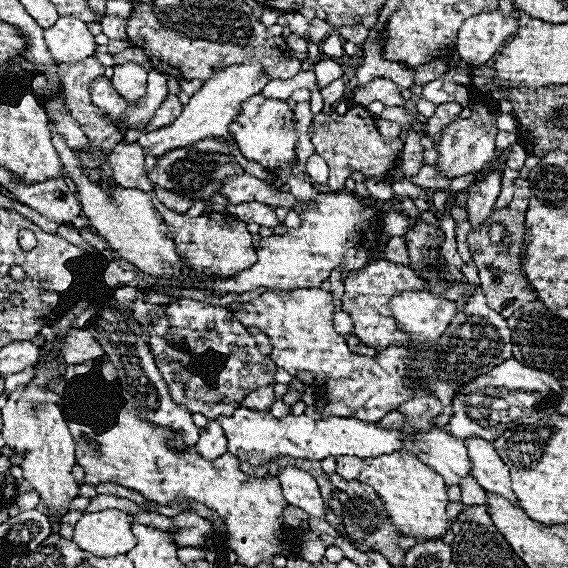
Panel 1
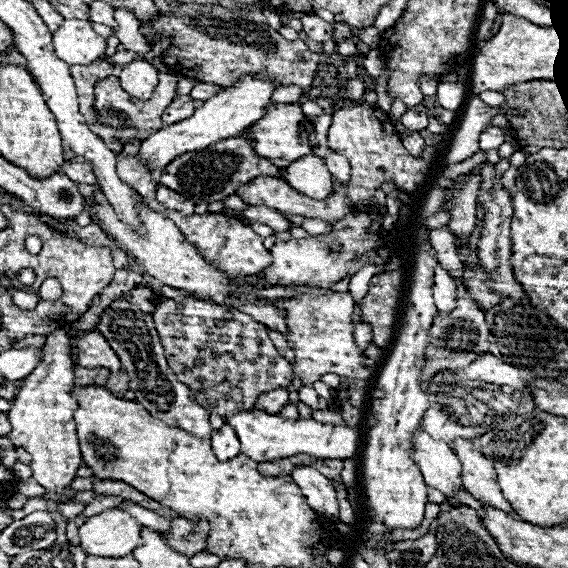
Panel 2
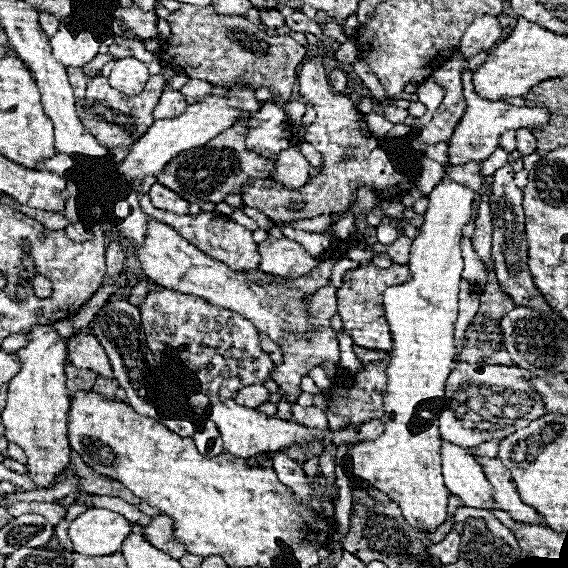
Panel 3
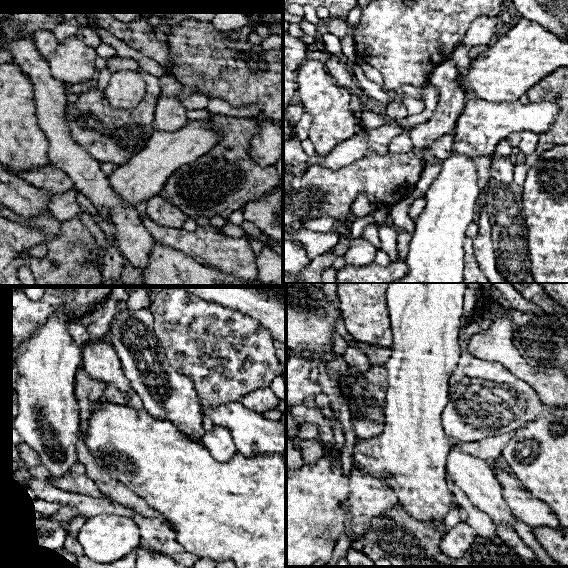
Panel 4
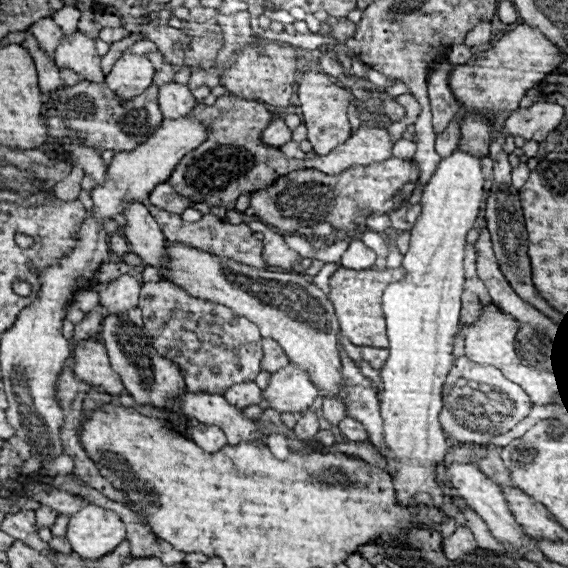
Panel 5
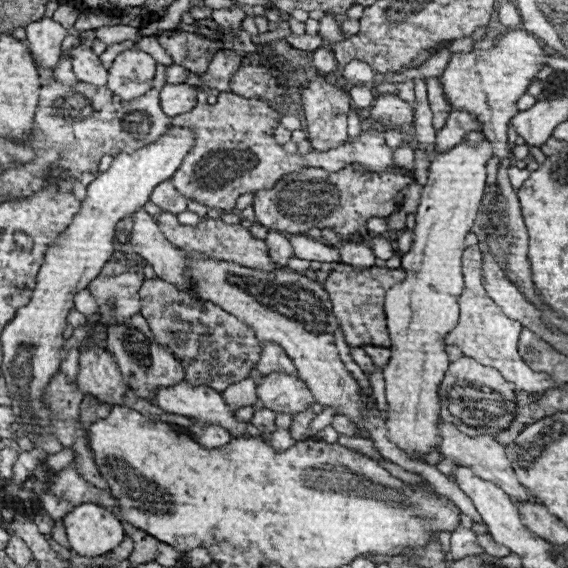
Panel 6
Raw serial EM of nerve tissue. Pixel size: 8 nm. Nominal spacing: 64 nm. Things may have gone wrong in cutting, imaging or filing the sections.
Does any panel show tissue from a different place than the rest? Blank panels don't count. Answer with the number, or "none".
none

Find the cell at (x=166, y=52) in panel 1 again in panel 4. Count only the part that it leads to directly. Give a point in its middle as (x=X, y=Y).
(x=237, y=70)

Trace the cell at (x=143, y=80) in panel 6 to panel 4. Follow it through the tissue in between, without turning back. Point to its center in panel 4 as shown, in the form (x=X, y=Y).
(x=126, y=90)

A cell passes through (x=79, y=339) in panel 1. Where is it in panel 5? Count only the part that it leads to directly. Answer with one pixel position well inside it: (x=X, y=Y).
(x=93, y=366)

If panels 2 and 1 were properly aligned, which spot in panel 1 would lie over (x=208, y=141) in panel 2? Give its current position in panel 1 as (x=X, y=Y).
(x=199, y=139)

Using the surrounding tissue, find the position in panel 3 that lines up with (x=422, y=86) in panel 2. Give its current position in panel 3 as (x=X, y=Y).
(x=404, y=82)

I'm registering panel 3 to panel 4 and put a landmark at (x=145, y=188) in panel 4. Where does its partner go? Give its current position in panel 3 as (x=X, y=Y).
(x=148, y=175)

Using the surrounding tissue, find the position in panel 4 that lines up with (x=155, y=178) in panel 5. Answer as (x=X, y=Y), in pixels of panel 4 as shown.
(x=152, y=191)

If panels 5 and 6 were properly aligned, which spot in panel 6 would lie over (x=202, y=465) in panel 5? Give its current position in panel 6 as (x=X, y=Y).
(x=202, y=465)

